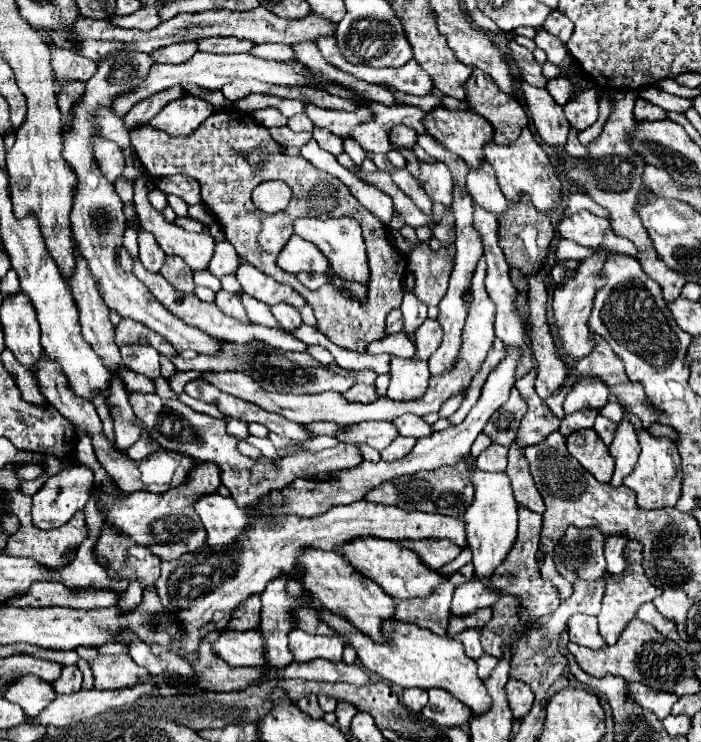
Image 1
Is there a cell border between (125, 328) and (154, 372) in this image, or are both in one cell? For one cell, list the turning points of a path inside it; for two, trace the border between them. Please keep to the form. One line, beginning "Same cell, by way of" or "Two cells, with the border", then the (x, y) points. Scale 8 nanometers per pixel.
Two cells, with the border (119, 347), (123, 346), (124, 344), (145, 344), (147, 345), (147, 347), (155, 348), (159, 353)

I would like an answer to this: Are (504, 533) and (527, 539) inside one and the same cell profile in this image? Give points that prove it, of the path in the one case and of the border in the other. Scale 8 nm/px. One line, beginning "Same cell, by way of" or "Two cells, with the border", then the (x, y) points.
Two cells, with the border (497, 588), (493, 585), (491, 575), (494, 575), (495, 569), (502, 565), (502, 562), (510, 554), (511, 549), (514, 548), (519, 522), (518, 507)

